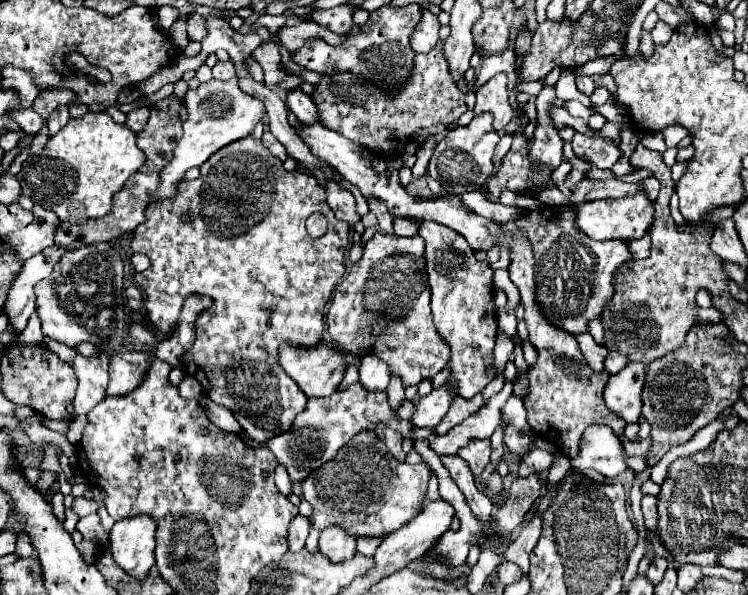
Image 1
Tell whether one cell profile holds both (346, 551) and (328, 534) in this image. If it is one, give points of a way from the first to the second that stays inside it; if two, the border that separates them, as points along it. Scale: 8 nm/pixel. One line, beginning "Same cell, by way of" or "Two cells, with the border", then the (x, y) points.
Same cell, by way of (334, 544)

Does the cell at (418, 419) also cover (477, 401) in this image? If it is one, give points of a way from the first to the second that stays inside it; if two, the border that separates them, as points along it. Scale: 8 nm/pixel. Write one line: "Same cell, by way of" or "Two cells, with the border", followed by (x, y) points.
Two cells, with the border (435, 428), (437, 428), (441, 419), (449, 412), (451, 403), (458, 396)

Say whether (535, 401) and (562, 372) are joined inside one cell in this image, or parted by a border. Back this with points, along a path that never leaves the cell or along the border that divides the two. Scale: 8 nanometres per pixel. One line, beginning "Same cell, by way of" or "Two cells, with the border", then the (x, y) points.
Same cell, by way of (550, 389)

